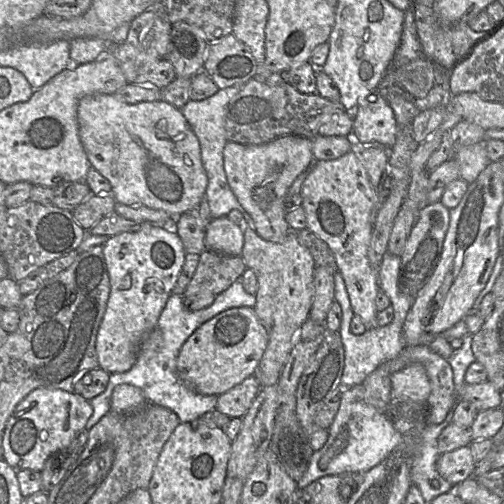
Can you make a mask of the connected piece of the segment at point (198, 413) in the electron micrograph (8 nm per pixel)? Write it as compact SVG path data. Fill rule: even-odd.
M241 277L228 289L215 296L213 303L209 307L199 311L188 310L184 306L183 296L171 294L161 312L156 328L162 336L161 347L158 351L140 351L139 349L137 360L129 371L109 374L105 391L89 401L93 413L84 429L90 430L110 411L113 390L121 384L131 385L140 389L148 403L171 410L177 415L181 423L195 422L205 413L215 410L218 396L199 394L179 379L176 370L178 354L186 340L208 320L232 308L253 308L255 303L255 295L248 294L243 289Z

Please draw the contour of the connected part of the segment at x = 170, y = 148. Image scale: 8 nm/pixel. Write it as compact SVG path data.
M109 94L83 97L78 102L79 138L93 169L111 185L115 202L128 206L145 206L178 217L199 205L207 188L207 175L201 161L198 138L181 109L164 101L125 103Z

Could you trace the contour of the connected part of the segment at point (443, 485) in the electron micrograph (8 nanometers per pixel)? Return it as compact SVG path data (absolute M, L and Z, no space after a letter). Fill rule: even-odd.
M444 423L426 425L422 429L417 449L411 464L411 480L416 485L427 503L436 496L452 490L453 485L442 478L436 462L441 452L437 447L437 439L444 428Z

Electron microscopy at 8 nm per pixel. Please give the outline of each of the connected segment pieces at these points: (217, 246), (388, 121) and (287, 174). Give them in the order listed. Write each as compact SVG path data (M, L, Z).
M227 217L211 219L205 232L205 249L228 256L241 256L243 235Z
M379 94L367 95L353 118L353 133L361 142L378 142L391 148L398 124L388 102Z
M284 135L264 144L226 142L223 167L228 185L238 203L251 218L251 226L263 240L280 243L289 234L285 220L285 197L294 182L313 159L310 138Z

